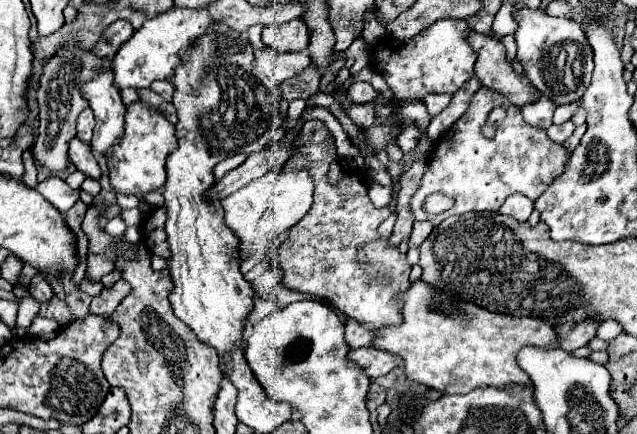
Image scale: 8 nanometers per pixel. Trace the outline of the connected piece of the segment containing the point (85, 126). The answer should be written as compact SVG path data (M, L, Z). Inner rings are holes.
M90 108L82 110L78 116L78 124L76 124L76 136L82 138L82 142L90 142L92 138L92 128L94 128L94 114Z

